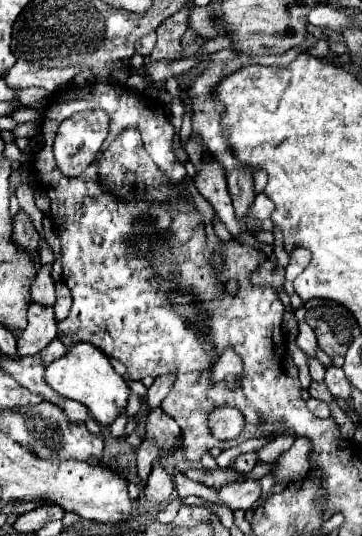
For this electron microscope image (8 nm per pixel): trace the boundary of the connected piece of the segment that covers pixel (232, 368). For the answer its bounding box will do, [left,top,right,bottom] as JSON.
[212,347,243,383]

